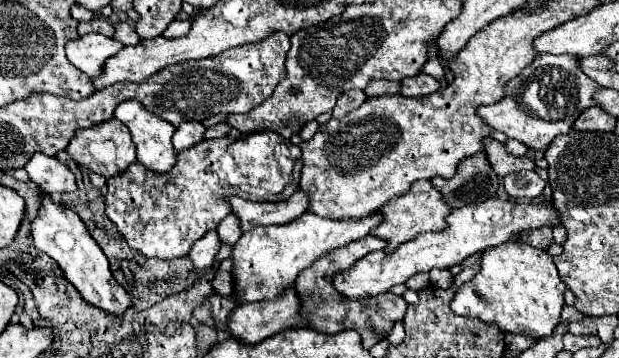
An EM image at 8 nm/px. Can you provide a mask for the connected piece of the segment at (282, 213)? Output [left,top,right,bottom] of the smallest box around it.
[231,191,309,229]

